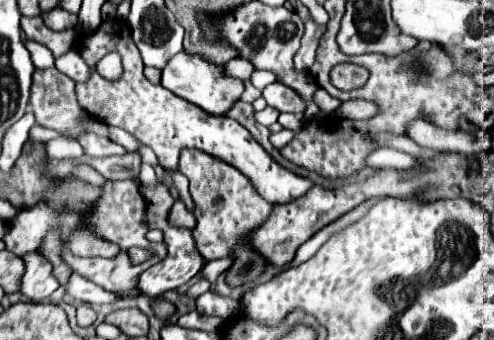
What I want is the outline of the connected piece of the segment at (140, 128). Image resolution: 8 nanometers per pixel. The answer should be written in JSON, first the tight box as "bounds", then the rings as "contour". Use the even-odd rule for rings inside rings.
{"bounds":[75,19,313,203],"contour":[[[107,19],[107,21],[101,21],[101,25],[93,31],[81,31],[75,35],[75,47],[77,47],[77,53],[85,59],[85,63],[91,67],[91,75],[85,83],[77,83],[75,85],[75,93],[77,93],[77,103],[81,105],[81,109],[93,117],[97,117],[99,123],[105,123],[105,125],[111,125],[111,127],[119,127],[127,133],[131,133],[141,145],[147,145],[155,151],[157,159],[159,159],[159,165],[167,171],[177,171],[179,167],[179,155],[183,149],[199,149],[207,155],[213,155],[225,163],[229,163],[231,167],[239,169],[249,181],[251,185],[257,189],[257,193],[267,199],[269,203],[287,203],[289,199],[297,199],[301,197],[305,191],[309,191],[309,187],[313,185],[309,179],[303,179],[287,169],[283,169],[279,163],[275,163],[267,153],[265,149],[249,135],[249,131],[239,125],[235,119],[229,119],[229,117],[213,117],[213,115],[205,115],[205,111],[201,111],[199,107],[193,107],[189,101],[183,101],[181,97],[177,97],[175,93],[171,93],[169,89],[165,89],[163,85],[155,85],[151,83],[145,75],[143,75],[143,61],[141,61],[141,55],[133,43],[133,37],[131,37],[131,29],[127,25],[127,21],[123,19]],[[111,51],[117,51],[123,59],[123,77],[115,83],[103,79],[97,71],[95,71],[95,65],[99,63],[99,59]]]}

